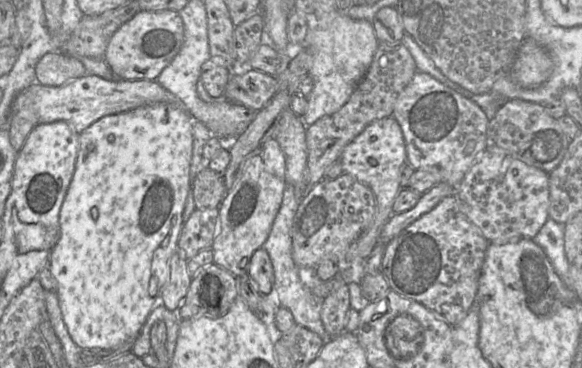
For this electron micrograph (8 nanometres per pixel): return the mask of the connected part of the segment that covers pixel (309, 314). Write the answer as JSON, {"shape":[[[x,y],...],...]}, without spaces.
{"shape":[[[287,184],[281,206],[273,221],[271,231],[262,247],[270,256],[274,270],[275,297],[280,306],[289,309],[296,324],[306,327],[316,333],[326,342],[330,336],[325,331],[321,319],[322,300],[318,299],[311,291],[310,279],[306,277],[307,270],[301,270],[292,257],[292,228],[295,214],[300,202],[299,189]]]}

